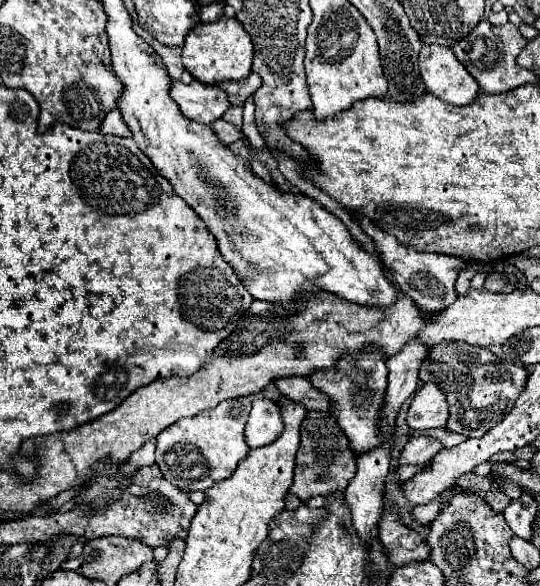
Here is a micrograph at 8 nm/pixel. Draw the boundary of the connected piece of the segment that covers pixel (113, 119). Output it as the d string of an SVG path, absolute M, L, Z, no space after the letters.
M113 110L111 114L107 114L107 118L103 120L103 126L101 126L101 132L103 134L115 134L115 136L131 136L131 130L123 122L119 110Z

